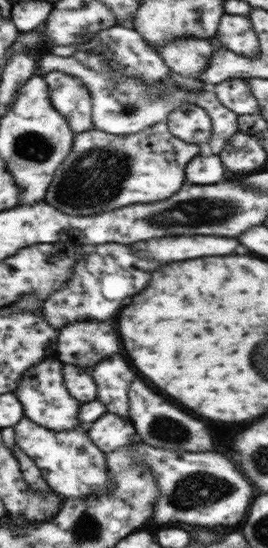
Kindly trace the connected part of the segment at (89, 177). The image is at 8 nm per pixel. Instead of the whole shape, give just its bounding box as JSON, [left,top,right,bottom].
[44,122,204,215]

